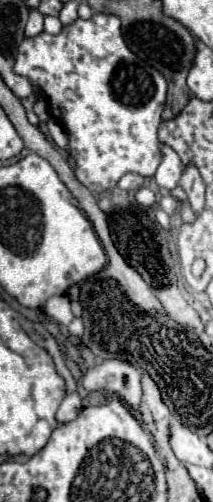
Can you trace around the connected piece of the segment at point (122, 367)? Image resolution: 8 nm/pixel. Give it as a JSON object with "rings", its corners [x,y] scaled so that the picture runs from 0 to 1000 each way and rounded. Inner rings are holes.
{"rings":[[[512,715],[484,719],[474,727],[418,731],[380,751],[380,767],[418,783],[474,779],[568,791],[568,799],[624,819],[653,819],[662,811],[662,791],[671,791],[662,739],[624,735],[624,727],[606,727],[596,719]]]}

